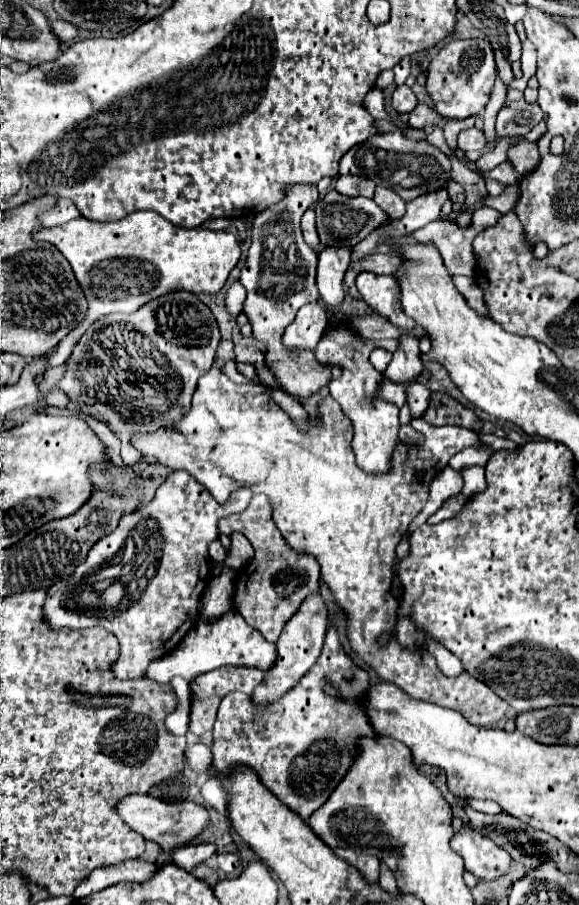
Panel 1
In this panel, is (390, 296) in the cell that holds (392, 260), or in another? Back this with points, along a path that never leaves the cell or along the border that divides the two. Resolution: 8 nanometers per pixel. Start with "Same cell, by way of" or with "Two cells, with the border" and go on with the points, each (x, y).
Two cells, with the border (361, 299), (362, 295), (360, 294), (356, 286), (356, 276), (360, 272), (368, 271), (374, 274), (394, 275)

